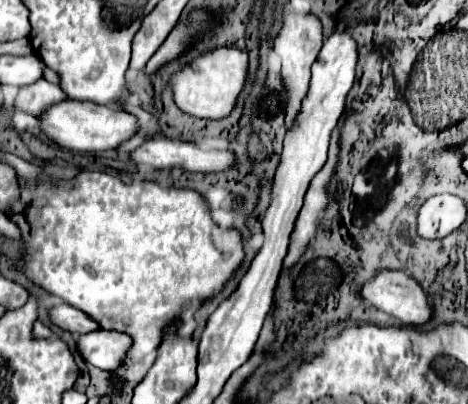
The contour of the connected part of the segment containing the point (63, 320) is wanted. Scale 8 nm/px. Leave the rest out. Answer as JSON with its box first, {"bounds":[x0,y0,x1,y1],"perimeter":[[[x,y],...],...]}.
{"bounds":[48,303,100,335],"perimeter":[[[58,303],[56,307],[52,307],[52,309],[48,311],[48,315],[50,315],[50,321],[52,321],[56,327],[60,327],[60,329],[64,329],[64,331],[70,331],[72,335],[82,335],[82,333],[86,333],[86,331],[100,329],[98,323],[94,323],[88,315],[84,315],[82,311],[74,309],[74,307],[68,305],[68,303]]]}

